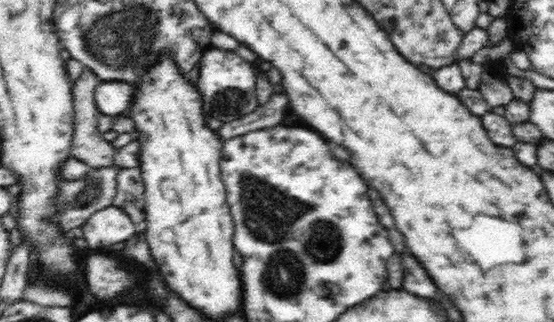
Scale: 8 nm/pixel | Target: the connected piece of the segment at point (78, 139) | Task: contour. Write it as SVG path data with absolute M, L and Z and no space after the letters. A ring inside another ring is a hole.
M84 68L80 77L72 83L73 86L73 108L74 127L72 145L70 148L70 158L78 159L86 163L91 169L102 169L114 166L115 147L102 138L98 130L98 117L101 111L97 108L94 90L100 85L101 79L90 68Z

